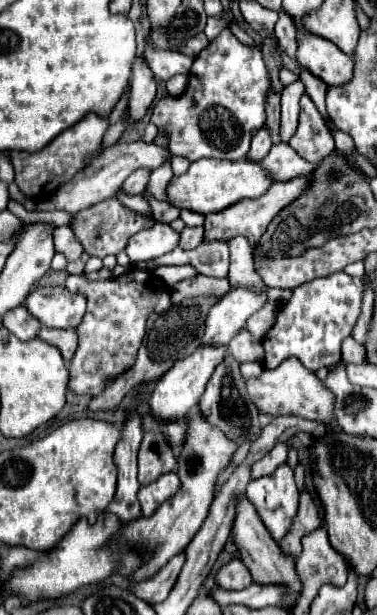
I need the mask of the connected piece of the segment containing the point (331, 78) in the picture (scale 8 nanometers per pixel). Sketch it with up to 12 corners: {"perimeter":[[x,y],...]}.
{"perimeter":[[298,33],[298,61],[328,85],[354,77],[354,59],[332,41]]}

